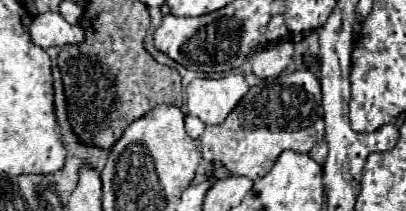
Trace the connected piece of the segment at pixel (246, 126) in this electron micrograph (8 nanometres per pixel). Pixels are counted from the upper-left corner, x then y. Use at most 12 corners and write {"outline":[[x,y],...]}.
{"outline":[[319,80],[251,86],[199,140],[205,160],[257,182],[309,152],[325,122]]}

